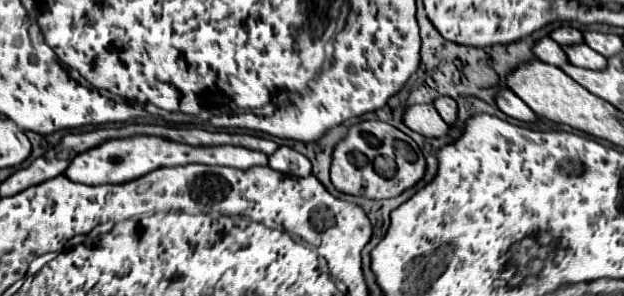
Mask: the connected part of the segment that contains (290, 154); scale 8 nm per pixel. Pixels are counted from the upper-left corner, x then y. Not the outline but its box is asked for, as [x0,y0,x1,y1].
[268,147,312,177]

